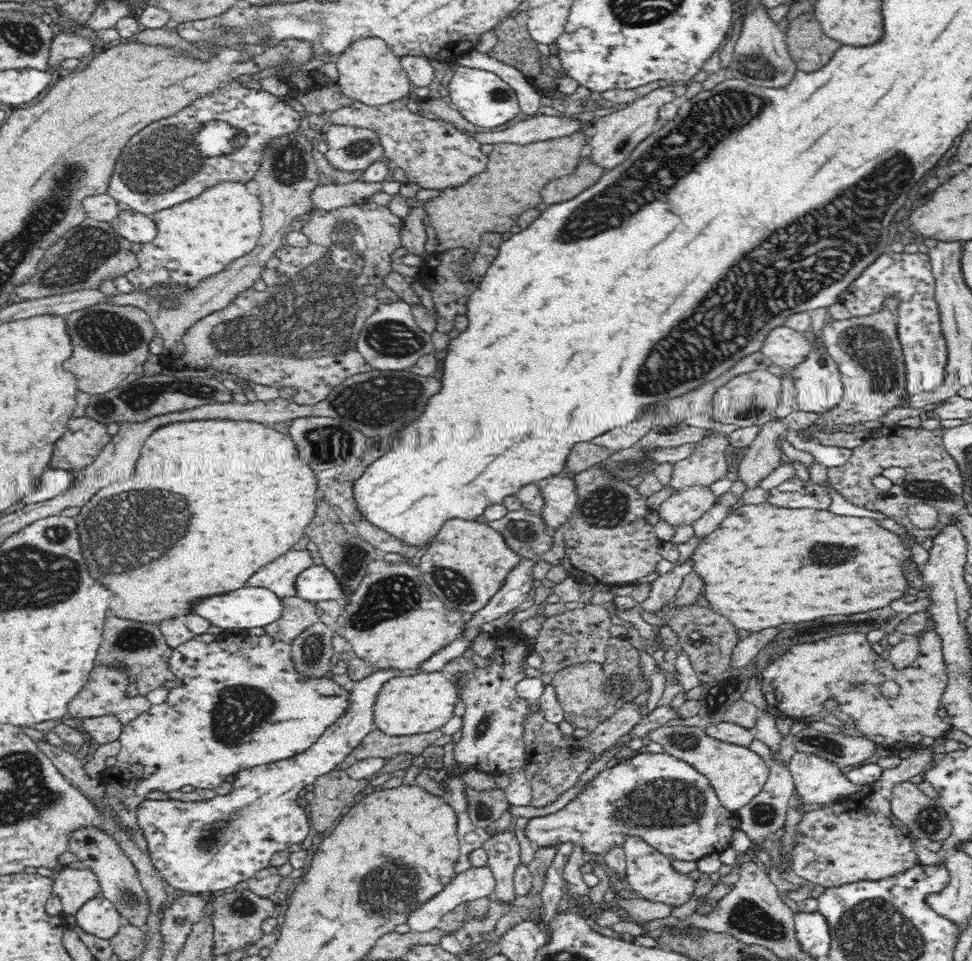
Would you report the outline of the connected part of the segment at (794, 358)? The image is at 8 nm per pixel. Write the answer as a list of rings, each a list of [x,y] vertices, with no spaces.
[[[783,325],[768,334],[761,352],[772,364],[791,372],[811,356],[815,350],[813,343],[805,332],[798,332]]]

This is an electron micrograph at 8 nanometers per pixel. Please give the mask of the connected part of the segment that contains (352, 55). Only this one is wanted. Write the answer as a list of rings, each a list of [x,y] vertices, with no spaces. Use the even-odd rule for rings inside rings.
[[[378,38],[358,40],[339,56],[336,64],[339,74],[336,84],[354,101],[370,107],[380,107],[392,104],[404,96],[412,96],[413,79],[404,70],[401,59]]]

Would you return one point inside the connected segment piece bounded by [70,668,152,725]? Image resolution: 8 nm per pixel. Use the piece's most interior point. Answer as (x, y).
(105, 692)

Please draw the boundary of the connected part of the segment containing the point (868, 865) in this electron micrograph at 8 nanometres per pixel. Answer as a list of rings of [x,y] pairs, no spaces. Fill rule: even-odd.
[[[920,749],[915,755],[904,759],[902,764],[892,770],[883,770],[882,778],[868,785],[866,790],[856,792],[836,802],[826,804],[825,808],[812,812],[804,819],[801,827],[800,839],[794,852],[794,871],[796,880],[810,881],[826,888],[838,888],[844,884],[860,881],[884,881],[898,879],[901,875],[912,871],[915,867],[922,867],[920,854],[916,852],[916,839],[911,831],[890,811],[890,797],[892,787],[902,781],[911,781],[921,778],[925,765],[935,757],[928,749]]]

